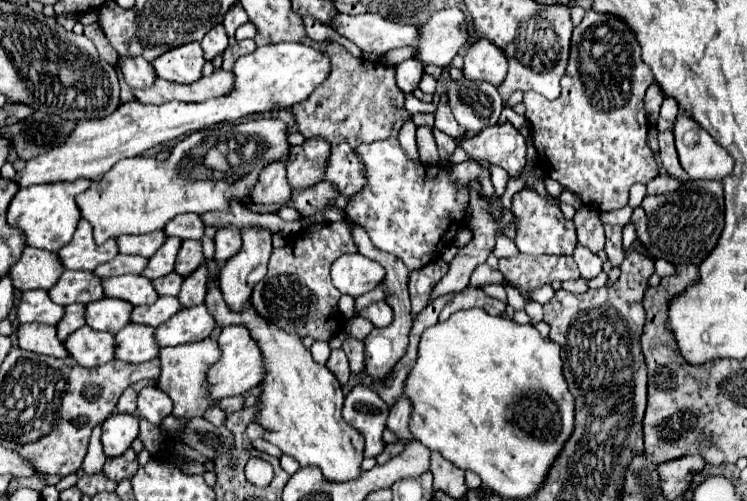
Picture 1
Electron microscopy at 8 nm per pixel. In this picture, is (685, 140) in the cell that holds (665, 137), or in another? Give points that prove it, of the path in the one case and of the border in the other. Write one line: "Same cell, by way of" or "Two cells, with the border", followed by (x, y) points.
Two cells, with the border (673, 131), (675, 138), (675, 147), (678, 151), (680, 164), (682, 165), (682, 168), (686, 171), (686, 174), (688, 174), (689, 179)

